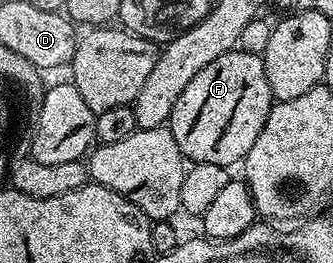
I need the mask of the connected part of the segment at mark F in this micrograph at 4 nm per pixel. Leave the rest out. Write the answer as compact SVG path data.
M235 48L226 55L218 55L214 63L206 63L194 79L190 79L186 91L178 95L174 103L170 128L178 147L182 150L189 162L218 163L225 167L243 162L251 147L258 139L263 124L274 104L274 98L270 91L270 83L266 83L266 71L264 70L264 58L259 53L243 53L240 48Z

